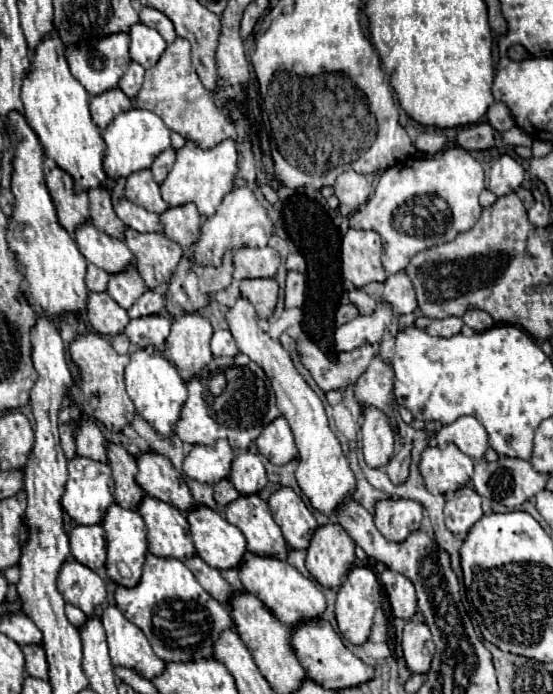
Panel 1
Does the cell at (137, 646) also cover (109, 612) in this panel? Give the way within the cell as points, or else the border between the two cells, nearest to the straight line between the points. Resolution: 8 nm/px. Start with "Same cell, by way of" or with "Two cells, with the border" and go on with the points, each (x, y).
Same cell, by way of (118, 632)

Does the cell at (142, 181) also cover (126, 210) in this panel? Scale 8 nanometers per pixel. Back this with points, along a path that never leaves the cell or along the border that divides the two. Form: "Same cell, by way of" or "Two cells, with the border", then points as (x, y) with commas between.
Two cells, with the border (127, 178), (127, 183), (124, 189), (124, 195), (130, 201), (133, 201), (136, 205), (139, 205), (140, 207), (144, 207), (144, 209), (159, 214)

